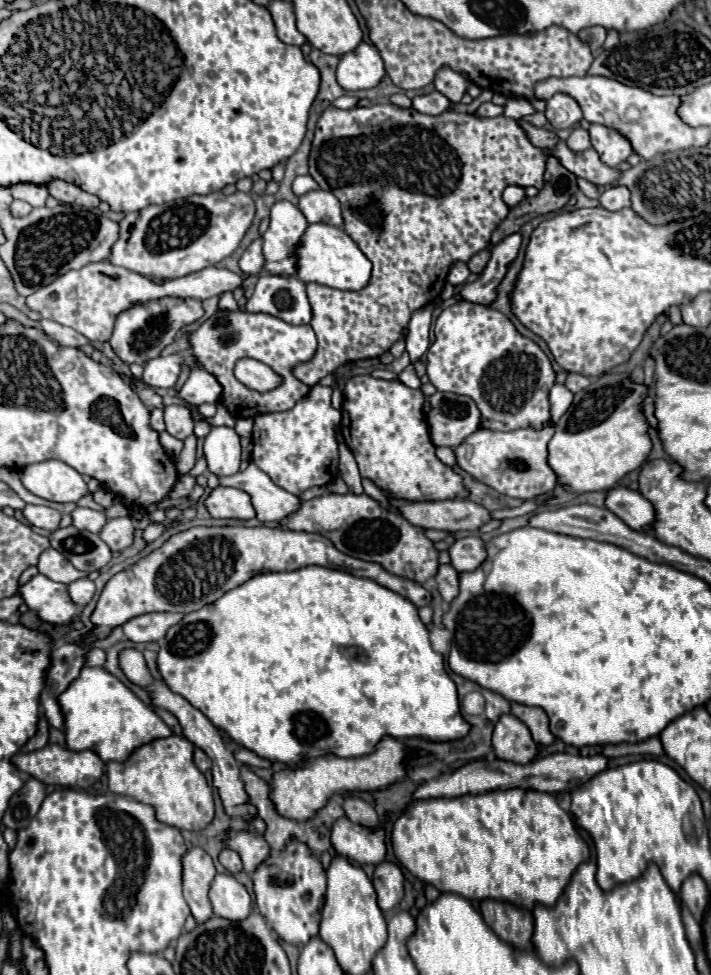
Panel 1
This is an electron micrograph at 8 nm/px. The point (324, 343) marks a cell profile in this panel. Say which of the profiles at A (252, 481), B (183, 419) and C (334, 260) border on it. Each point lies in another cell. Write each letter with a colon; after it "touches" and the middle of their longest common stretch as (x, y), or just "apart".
A: apart
B: apart
C: touches (363, 255)

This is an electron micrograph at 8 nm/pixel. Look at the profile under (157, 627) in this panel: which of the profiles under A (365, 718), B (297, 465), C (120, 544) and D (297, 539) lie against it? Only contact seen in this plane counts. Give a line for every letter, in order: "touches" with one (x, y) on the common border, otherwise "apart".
A: touches (170, 627)
B: apart
C: apart
D: touches (151, 612)

